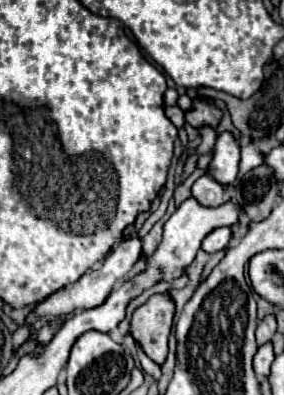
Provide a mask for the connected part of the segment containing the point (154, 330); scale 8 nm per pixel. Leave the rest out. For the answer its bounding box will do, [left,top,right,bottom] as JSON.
[130,292,174,364]

